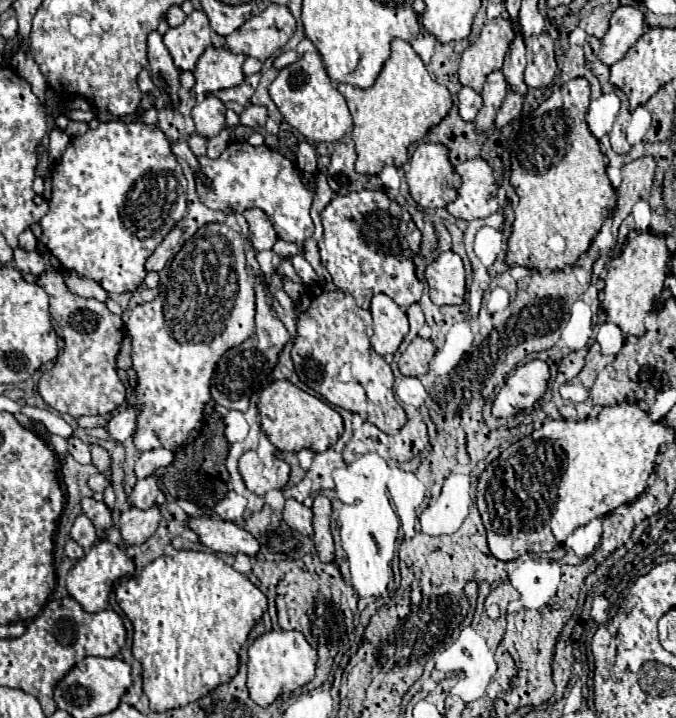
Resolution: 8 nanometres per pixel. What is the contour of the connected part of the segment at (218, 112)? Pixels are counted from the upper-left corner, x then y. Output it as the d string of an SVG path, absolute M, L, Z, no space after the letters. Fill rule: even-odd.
M208 95L192 109L192 119L196 125L196 133L210 139L226 127L226 107L218 97Z

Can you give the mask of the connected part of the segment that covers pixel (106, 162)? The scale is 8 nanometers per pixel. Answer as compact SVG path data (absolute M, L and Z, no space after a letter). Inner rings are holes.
M106 121L106 123L100 123L96 129L88 129L84 135L72 139L66 153L62 155L62 161L52 171L50 211L40 219L40 225L42 225L40 241L60 261L64 271L74 269L80 277L94 279L108 293L126 293L126 291L134 291L144 281L144 277L146 277L146 269L144 269L146 259L152 255L156 245L160 245L160 241L172 231L172 225L178 225L184 217L186 217L186 177L182 173L182 167L180 167L178 159L174 157L174 153L170 149L170 141L166 139L166 135L156 125L148 125L148 123L140 123L140 121L136 121L136 123Z

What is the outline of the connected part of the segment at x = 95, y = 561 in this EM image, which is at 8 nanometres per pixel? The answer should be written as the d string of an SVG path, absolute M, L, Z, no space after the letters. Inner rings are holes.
M98 541L96 545L92 545L84 559L80 559L68 573L66 577L66 585L68 585L68 593L82 605L82 609L86 611L104 611L108 605L108 597L112 591L112 585L124 577L124 575L132 575L134 573L134 561L126 555L126 551L122 547L118 547L116 543L110 541Z

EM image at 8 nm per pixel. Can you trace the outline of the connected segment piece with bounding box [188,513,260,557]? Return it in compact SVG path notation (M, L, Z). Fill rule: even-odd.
M210 513L190 519L188 527L198 533L202 545L212 549L214 553L244 553L248 557L254 557L260 551L260 543L246 529L240 529L238 525Z

